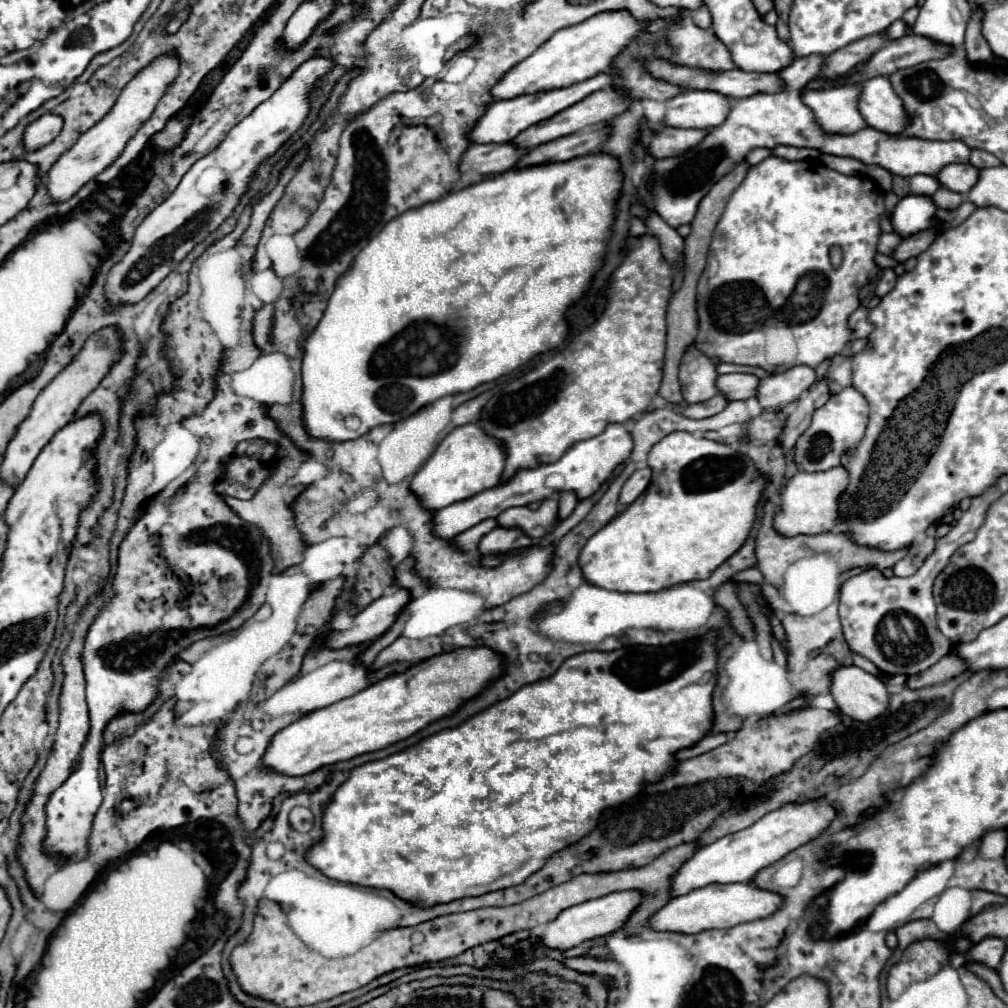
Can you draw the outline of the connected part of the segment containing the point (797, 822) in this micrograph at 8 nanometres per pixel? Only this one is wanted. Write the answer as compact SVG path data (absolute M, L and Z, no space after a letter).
M819 797L817 801L805 801L805 805L785 805L785 809L777 809L777 813L767 813L757 825L749 829L731 833L729 837L721 837L711 845L701 847L693 859L683 863L683 867L673 877L673 897L685 895L693 889L701 889L711 883L737 883L737 881L751 881L761 869L773 865L775 861L783 859L787 853L795 851L797 847L811 843L817 839L831 821L837 817L837 809L825 799Z

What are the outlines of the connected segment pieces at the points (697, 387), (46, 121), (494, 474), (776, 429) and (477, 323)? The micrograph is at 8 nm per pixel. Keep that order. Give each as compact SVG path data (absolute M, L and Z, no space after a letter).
M689 345L679 365L679 381L685 401L693 405L715 397L719 393L717 377L719 373L713 359L701 353L695 345Z
M45 113L43 117L39 117L37 121L33 121L27 129L25 129L25 137L23 137L23 147L27 151L39 149L47 143L51 143L63 129L63 121L59 115L55 113Z
M469 423L455 427L437 445L429 461L415 473L411 481L411 491L417 493L427 509L437 511L495 487L501 479L501 469L505 469L505 453L501 453L501 445L497 445L493 437L485 437L485 431L477 423Z
M763 411L759 417L747 423L747 437L763 441L763 443L777 439L783 431L783 425L775 425L777 419L779 419L779 411L771 411L771 413Z
M589 153L585 157L573 157L569 161L507 169L505 173L453 191L437 201L425 203L417 209L409 209L391 219L383 227L383 231L375 235L369 245L355 257L355 265L345 275L341 275L327 303L323 319L307 337L303 349L303 421L309 435L329 441L357 439L377 425L403 421L421 407L431 405L445 395L471 391L481 383L511 373L535 355L559 347L571 331L565 317L567 309L583 299L597 269L601 269L601 261L605 261L605 245L613 235L613 197L621 193L621 185L621 161L609 153Z

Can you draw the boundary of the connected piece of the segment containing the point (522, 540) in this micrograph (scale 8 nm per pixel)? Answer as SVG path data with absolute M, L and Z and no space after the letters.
M495 527L491 533L487 533L479 541L477 551L481 555L491 555L491 553L509 553L509 551L525 549L531 545L533 545L533 541L529 541L529 537L525 537L525 533L521 533L521 529Z

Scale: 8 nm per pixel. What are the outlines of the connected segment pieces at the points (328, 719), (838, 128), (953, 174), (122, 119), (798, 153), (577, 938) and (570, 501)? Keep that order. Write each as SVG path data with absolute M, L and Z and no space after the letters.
M493 649L441 653L287 725L273 737L263 763L285 775L305 775L323 765L385 749L391 743L411 737L429 723L453 715L465 701L481 693L489 681L495 681L497 673L501 673L501 657Z
M855 85L827 87L827 89L821 89L821 91L809 91L801 99L807 107L813 109L817 123L827 133L855 133L855 131L867 127L861 113L857 113L857 87Z
M961 163L961 165L947 165L939 171L937 175L939 183L943 187L947 187L949 191L955 193L967 193L969 189L973 189L973 181L977 181L977 167L969 165L969 163Z
M165 53L165 57L155 57L145 69L141 69L141 73L137 73L137 77L129 81L129 85L125 85L113 109L97 125L85 131L79 141L67 153L63 153L47 173L47 189L53 201L61 203L73 197L87 181L99 175L121 155L129 137L133 137L133 133L137 133L141 127L141 121L147 121L153 115L157 101L165 95L165 89L173 83L173 77L177 77L177 57L173 57L173 53Z
M779 145L779 147L773 149L773 155L787 159L787 161L801 161L801 159L807 159L807 157L819 157L821 153L817 149L797 149L797 147Z
M631 889L631 891L621 891L621 893L609 893L605 897L591 899L591 901L585 901L581 905L573 905L573 907L561 911L559 917L547 925L547 929L541 933L541 937L529 935L519 945L527 947L529 943L535 943L535 941L541 939L547 947L563 949L565 951L565 949L577 947L581 943L593 941L597 937L611 935L611 933L619 931L623 927L623 923L629 919L629 913L633 913L633 909L637 909L637 901L641 901L641 893L633 893L633 889Z
M559 493L559 517L561 519L567 519L571 515L571 511L575 509L577 505L577 497L575 493Z

